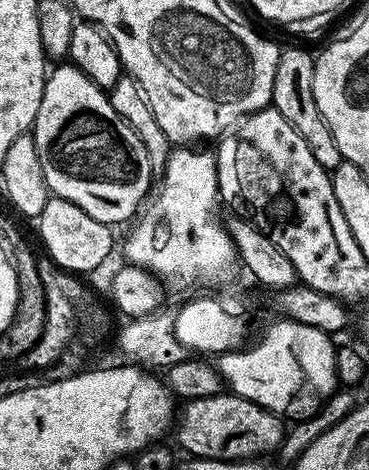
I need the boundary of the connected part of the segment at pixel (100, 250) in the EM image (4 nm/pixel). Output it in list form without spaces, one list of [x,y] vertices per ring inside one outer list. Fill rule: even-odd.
[[[48,198],[45,209],[37,217],[39,223],[39,235],[43,238],[43,247],[46,254],[56,265],[63,267],[72,273],[84,273],[83,271],[95,271],[111,255],[111,231],[106,223],[97,221],[85,213],[73,201]]]

